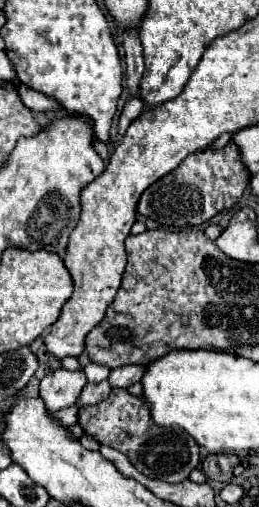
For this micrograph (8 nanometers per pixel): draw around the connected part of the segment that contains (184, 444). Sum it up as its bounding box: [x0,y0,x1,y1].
[78,388,200,484]

